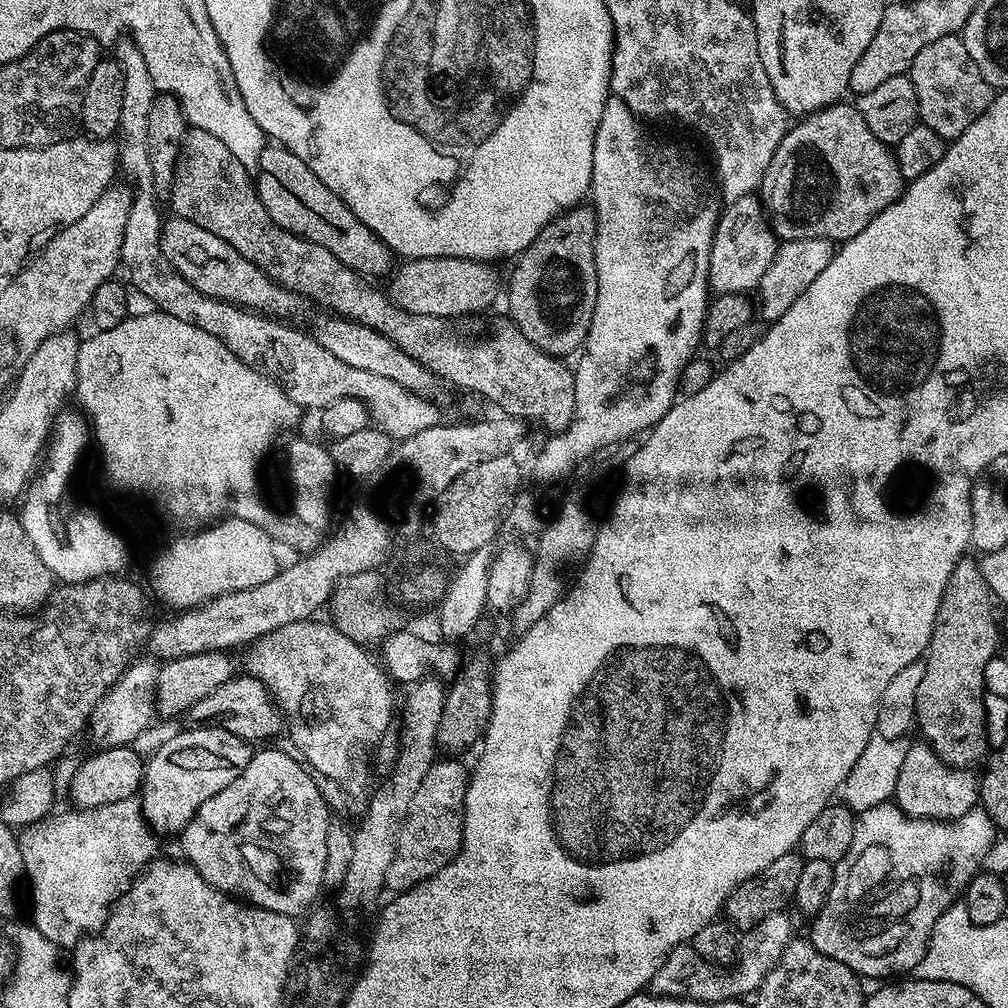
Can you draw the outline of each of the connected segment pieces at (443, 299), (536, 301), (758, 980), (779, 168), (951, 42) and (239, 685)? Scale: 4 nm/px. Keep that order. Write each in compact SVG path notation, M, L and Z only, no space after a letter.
M422 258L408 260L391 273L393 302L410 314L427 316L468 316L480 312L496 300L496 272L491 263L466 258Z
M577 206L555 216L513 264L507 315L516 329L546 355L568 358L588 337L598 298L596 209Z
M787 911L775 912L762 918L758 926L747 929L740 942L740 954L736 957L736 963L729 968L711 964L694 951L691 943L680 944L668 955L666 962L658 966L658 974L654 974L650 985L651 991L657 996L673 996L676 1000L698 1002L722 1002L751 997L762 986L766 974L778 966L794 939L792 920L788 915Z
M837 102L829 108L820 108L801 116L784 133L770 166L762 178L758 195L766 209L772 231L781 241L802 238L822 238L833 242L843 242L854 238L875 216L882 214L904 193L906 182L898 170L893 149L874 138L870 126L862 118L855 103Z
M953 34L943 36L930 46L922 46L912 59L910 69L914 94L918 98L919 123L930 126L934 134L938 134L951 142L964 133L966 126L974 122L990 106L994 89L986 78L982 78L982 70L974 66L974 58L970 58L970 50L966 50L963 39Z
M247 674L231 676L214 694L206 694L194 706L188 709L186 720L192 726L211 726L214 728L225 728L230 734L238 738L255 742L255 740L268 740L285 731L286 717L280 711L280 705L272 699L268 687L258 678Z

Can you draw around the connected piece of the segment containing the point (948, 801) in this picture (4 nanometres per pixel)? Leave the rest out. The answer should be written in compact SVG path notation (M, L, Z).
M912 742L898 772L894 803L916 820L958 820L980 801L980 781L975 771L944 763L927 742Z

